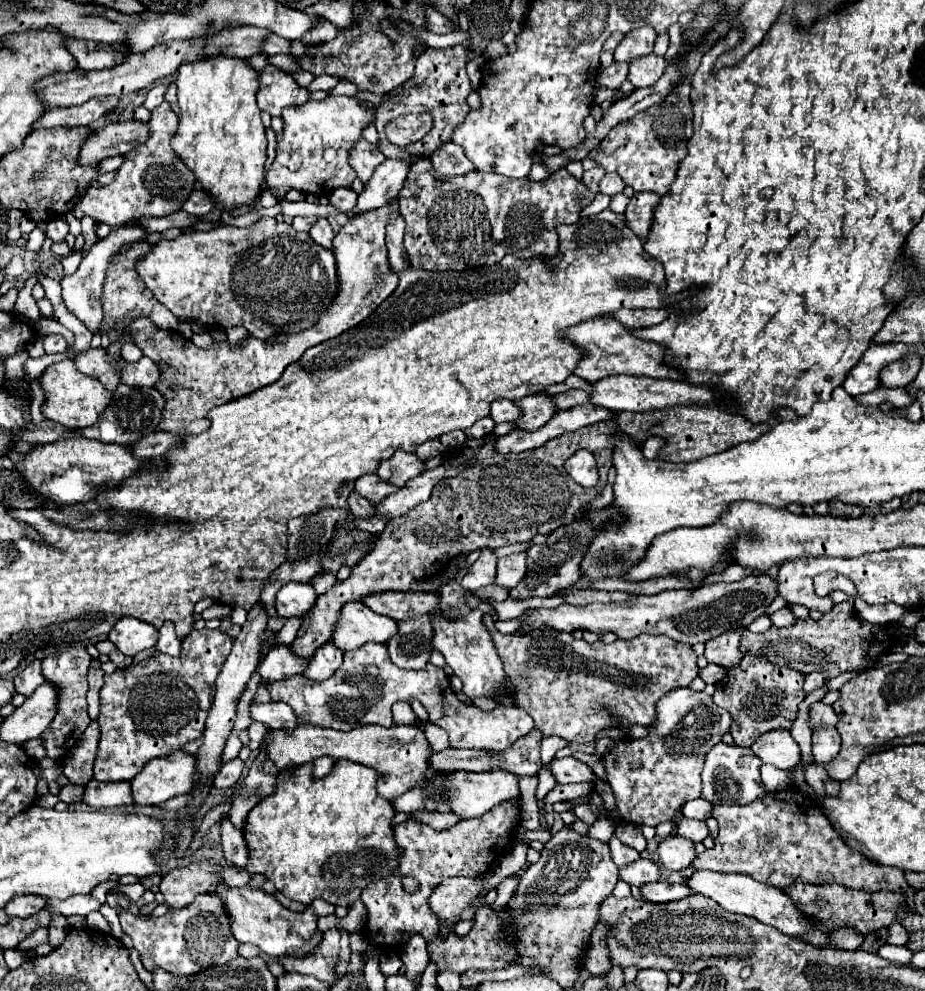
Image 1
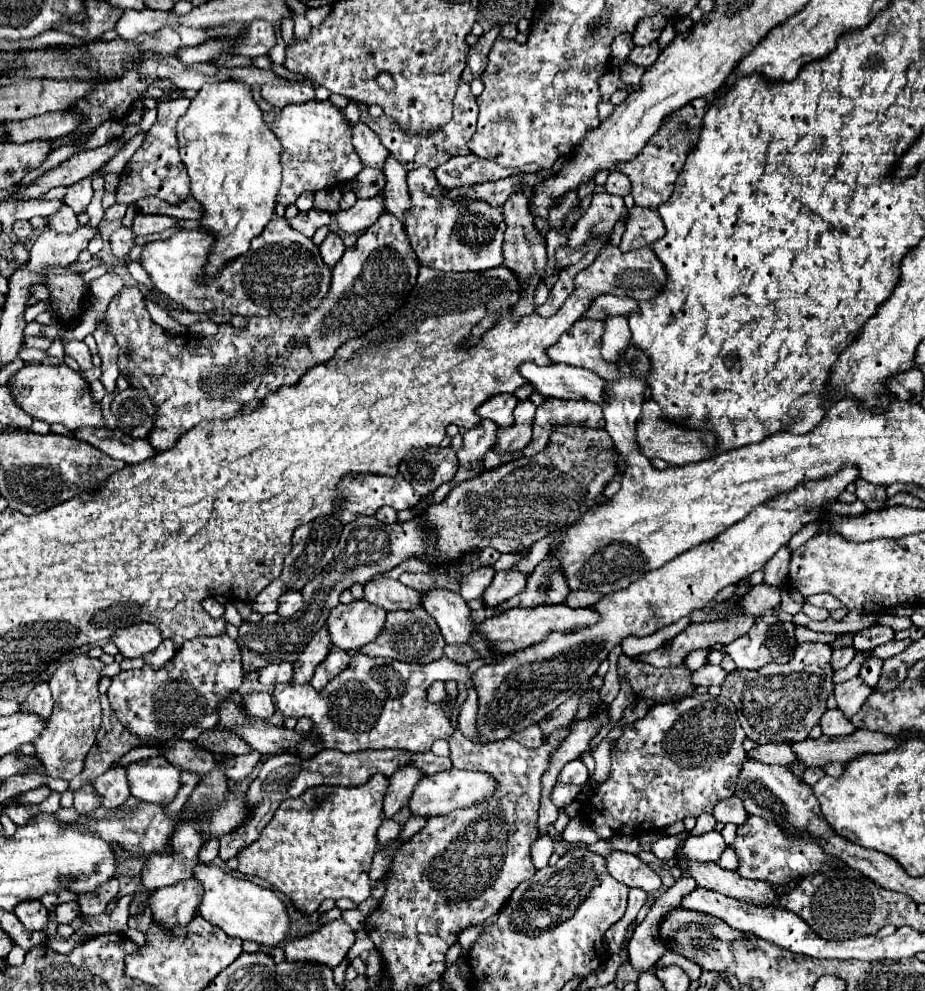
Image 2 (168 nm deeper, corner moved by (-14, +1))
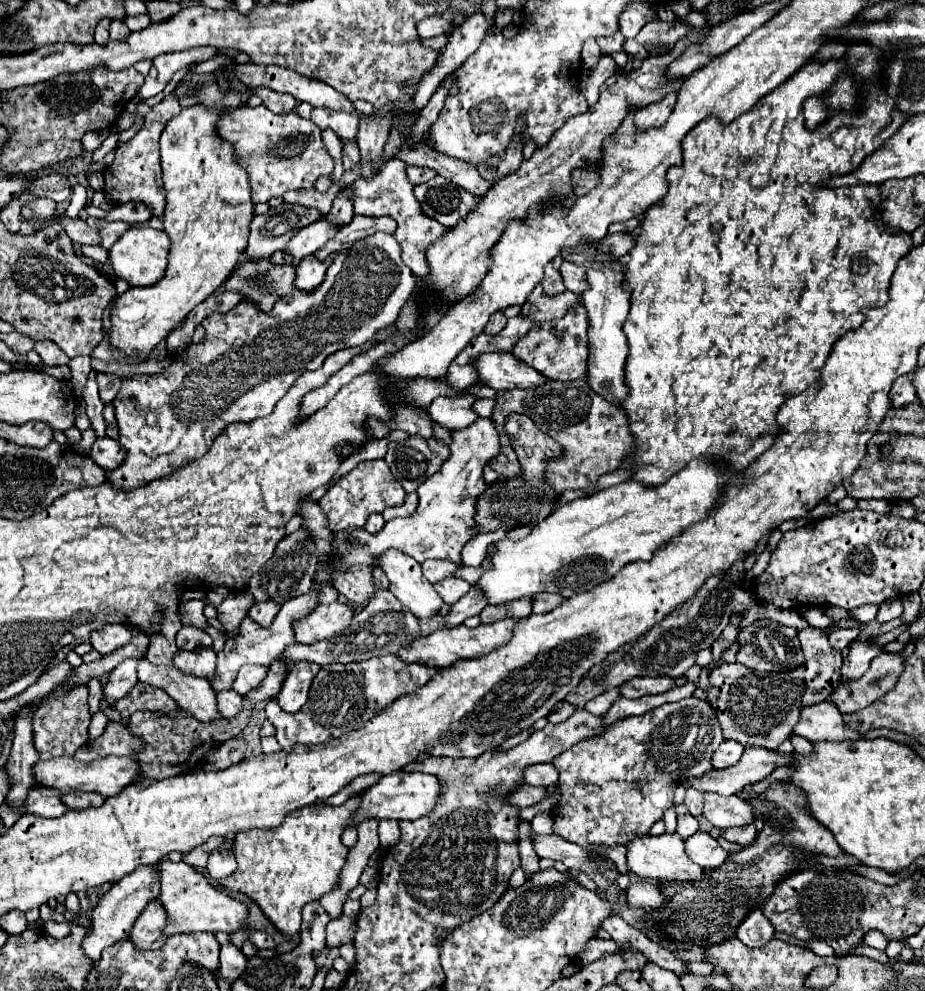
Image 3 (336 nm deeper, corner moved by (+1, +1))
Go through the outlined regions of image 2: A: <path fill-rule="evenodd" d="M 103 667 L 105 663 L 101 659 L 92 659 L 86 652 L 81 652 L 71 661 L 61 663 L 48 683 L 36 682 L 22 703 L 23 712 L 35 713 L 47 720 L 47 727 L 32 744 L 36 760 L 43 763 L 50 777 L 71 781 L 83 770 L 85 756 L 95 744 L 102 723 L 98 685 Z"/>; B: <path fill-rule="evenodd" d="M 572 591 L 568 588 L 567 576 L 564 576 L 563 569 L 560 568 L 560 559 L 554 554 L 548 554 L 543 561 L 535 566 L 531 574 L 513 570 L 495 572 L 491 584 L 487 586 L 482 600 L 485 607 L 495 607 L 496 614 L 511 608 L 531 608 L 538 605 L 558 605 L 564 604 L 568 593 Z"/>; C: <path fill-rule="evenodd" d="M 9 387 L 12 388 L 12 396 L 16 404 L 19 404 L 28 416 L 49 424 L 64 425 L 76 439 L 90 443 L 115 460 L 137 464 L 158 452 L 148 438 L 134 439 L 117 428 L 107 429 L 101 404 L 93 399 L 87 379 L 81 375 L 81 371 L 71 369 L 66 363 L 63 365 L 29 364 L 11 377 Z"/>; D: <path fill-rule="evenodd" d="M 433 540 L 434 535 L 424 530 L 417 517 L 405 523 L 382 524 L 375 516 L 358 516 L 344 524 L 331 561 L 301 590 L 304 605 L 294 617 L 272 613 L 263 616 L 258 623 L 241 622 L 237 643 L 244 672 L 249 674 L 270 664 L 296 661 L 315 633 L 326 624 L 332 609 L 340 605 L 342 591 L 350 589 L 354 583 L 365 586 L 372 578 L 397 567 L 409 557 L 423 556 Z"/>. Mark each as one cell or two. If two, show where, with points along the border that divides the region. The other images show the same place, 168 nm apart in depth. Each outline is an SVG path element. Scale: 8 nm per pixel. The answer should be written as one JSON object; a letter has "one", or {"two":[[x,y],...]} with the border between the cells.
{"A":{"two":[[48,683],[53,706],[47,720]]},"B":{"two":[[528,574],[523,590],[495,607]]},"C":{"two":[[104,426],[79,427],[72,432]]},"D":"one"}

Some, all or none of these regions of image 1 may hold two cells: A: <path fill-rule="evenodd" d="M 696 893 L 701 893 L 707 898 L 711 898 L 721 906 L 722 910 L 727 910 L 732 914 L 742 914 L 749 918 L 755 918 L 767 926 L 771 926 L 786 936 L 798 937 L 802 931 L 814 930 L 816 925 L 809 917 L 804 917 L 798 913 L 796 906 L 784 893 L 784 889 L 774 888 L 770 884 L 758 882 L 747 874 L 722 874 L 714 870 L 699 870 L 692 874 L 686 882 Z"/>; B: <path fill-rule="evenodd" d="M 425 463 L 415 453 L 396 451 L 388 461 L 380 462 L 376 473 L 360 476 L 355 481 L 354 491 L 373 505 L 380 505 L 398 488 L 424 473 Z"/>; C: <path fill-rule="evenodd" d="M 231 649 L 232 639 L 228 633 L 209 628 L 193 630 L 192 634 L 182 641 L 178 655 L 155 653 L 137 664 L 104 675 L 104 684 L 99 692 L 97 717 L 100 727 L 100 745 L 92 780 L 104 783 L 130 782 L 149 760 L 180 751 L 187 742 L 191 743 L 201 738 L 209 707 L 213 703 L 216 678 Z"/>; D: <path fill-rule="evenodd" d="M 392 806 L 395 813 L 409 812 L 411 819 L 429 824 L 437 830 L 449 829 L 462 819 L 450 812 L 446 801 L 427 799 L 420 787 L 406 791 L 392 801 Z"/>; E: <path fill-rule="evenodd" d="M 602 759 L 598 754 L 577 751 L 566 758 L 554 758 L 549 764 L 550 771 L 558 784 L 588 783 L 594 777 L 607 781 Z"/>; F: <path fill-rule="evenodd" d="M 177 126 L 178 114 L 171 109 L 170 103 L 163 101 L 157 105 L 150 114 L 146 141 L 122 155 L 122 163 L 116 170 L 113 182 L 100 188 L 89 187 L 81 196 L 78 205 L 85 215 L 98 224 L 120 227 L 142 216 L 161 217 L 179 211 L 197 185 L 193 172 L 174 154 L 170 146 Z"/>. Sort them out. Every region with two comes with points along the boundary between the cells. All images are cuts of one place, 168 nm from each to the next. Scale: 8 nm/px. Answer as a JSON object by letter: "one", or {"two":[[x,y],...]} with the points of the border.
{"A":"one","B":{"two":[[376,472],[384,481],[392,482],[398,487]]},"C":"one","D":{"two":[[449,811],[443,812],[421,808],[411,813]]},"E":{"two":[[572,756],[583,761],[596,776]]},"F":"one"}

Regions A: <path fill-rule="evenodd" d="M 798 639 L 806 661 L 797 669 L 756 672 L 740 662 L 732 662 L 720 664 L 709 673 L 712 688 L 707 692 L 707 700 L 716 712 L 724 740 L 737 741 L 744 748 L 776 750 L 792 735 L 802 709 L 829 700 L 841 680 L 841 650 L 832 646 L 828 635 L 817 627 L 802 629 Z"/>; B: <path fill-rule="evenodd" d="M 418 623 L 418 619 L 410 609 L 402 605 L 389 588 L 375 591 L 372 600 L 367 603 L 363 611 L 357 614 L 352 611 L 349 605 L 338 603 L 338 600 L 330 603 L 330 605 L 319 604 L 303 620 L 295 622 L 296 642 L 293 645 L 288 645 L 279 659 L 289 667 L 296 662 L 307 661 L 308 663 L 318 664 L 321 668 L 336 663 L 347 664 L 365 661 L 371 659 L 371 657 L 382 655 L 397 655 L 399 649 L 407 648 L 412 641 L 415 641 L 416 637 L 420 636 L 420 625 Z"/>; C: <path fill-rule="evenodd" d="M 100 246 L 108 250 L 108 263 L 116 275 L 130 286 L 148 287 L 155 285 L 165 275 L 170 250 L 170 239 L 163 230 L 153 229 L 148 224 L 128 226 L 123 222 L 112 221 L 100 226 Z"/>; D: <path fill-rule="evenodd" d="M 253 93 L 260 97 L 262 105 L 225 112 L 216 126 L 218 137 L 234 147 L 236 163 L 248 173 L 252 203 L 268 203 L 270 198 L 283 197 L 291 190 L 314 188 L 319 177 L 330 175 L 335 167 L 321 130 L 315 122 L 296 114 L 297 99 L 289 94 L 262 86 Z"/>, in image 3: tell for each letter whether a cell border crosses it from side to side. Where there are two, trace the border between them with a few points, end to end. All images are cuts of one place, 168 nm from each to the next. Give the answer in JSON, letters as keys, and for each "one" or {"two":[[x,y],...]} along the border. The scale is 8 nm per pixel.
{"A":"one","B":{"two":[[355,614],[349,621],[348,626],[327,639],[317,640],[309,644],[296,642]]},"C":{"two":[[129,226],[118,238],[108,250]]},"D":{"two":[[263,103],[276,113],[294,112]]}}

